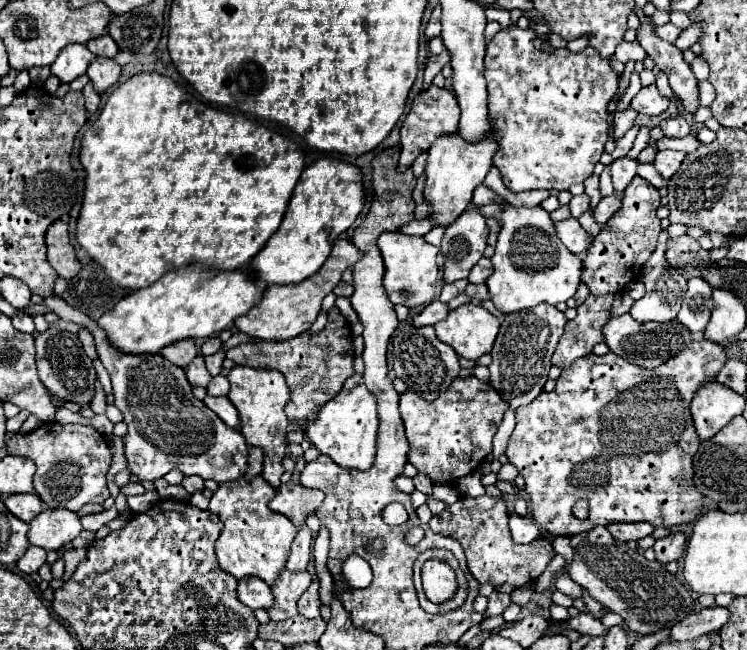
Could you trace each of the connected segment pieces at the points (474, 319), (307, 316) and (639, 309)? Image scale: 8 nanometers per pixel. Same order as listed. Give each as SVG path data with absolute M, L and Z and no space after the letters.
M460 305L458 309L450 311L450 315L444 319L444 321L438 321L434 325L436 329L436 337L450 345L460 357L464 359L478 359L486 353L492 351L492 345L494 345L494 339L498 335L498 329L500 329L500 319L494 317L492 313L488 313L484 307L478 307L478 305Z
M336 239L330 257L320 267L318 273L314 273L312 277L308 277L308 279L304 279L300 283L292 283L292 285L270 285L266 289L266 295L260 301L260 305L256 305L254 309L250 309L244 317L238 317L234 321L234 327L240 333L246 333L248 337L262 339L262 341L286 341L286 339L292 339L292 337L302 335L316 321L316 317L320 313L322 299L328 293L332 293L332 289L342 279L342 273L348 267L354 267L354 263L360 257L362 257L362 253L350 241Z
M662 231L660 239L658 239L658 249L652 253L652 257L648 259L648 263L644 265L644 269L640 273L640 281L646 285L646 295L642 299L638 299L630 309L630 315L640 323L646 323L646 321L668 323L668 321L676 319L676 315L680 311L680 305L682 305L682 299L684 299L684 289L686 289L688 283L680 273L676 273L676 269L672 269L664 261L666 239L668 239L668 231Z

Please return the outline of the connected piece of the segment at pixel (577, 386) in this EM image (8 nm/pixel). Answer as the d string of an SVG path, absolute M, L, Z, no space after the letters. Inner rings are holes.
M706 339L688 343L684 351L656 369L636 367L614 353L602 357L590 353L562 369L554 391L542 391L532 405L516 409L518 423L508 441L506 457L526 481L530 515L540 529L552 537L572 537L610 523L648 521L654 527L676 527L694 521L704 509L704 495L694 485L692 459L700 447L700 437L690 417L690 403L700 387L716 379L726 361L722 345ZM580 497L590 501L590 515L584 521L572 515L572 505Z

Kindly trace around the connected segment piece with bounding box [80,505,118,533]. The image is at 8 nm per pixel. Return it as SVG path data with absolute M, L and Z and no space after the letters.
M116 505L114 507L110 507L110 509L106 509L106 511L102 511L102 513L98 513L98 515L84 515L80 518L82 527L86 529L86 531L92 531L92 533L96 533L102 525L106 525L106 523L110 523L114 517L118 515L118 509L116 509Z

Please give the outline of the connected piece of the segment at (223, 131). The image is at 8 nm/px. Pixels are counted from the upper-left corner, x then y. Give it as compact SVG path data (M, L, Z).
M138 73L138 75L130 77L128 81L120 83L112 91L112 95L108 97L108 103L100 111L98 119L84 131L80 161L86 169L86 193L84 193L84 205L80 211L78 231L76 231L78 243L88 251L88 255L96 263L100 263L104 267L106 275L112 281L116 281L116 285L124 285L126 289L136 291L136 289L152 285L164 273L190 265L190 263L206 263L216 269L244 267L266 245L270 235L280 227L288 201L290 201L290 195L294 191L294 185L304 169L304 151L296 141L272 131L270 127L266 127L258 121L252 121L244 115L228 113L228 111L222 111L222 109L216 109L212 105L198 101L194 95L190 95L170 77L164 77L160 73Z

